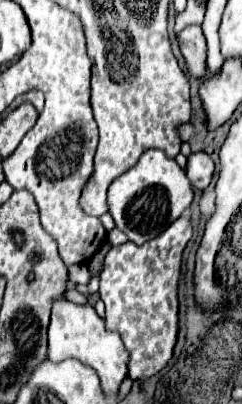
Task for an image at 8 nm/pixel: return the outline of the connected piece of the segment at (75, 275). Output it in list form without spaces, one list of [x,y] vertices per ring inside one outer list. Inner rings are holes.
[[[73,264],[67,268],[69,270],[69,280],[75,282],[75,284],[81,284],[81,282],[87,282],[87,276],[89,276],[89,270],[85,264]]]

